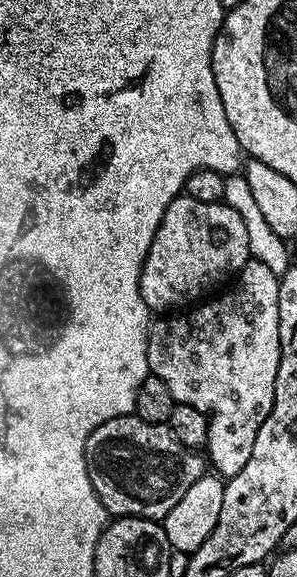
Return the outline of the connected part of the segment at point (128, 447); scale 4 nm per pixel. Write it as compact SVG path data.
M137 415L106 419L106 423L94 427L94 431L86 439L84 458L90 483L104 505L104 510L113 518L163 519L182 495L206 473L205 458L197 450L184 448L184 444L172 434L167 424L144 421Z

